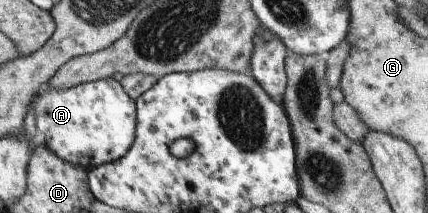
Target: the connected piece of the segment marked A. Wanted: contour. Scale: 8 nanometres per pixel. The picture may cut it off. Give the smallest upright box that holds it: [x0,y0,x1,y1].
[29,77,136,173]

